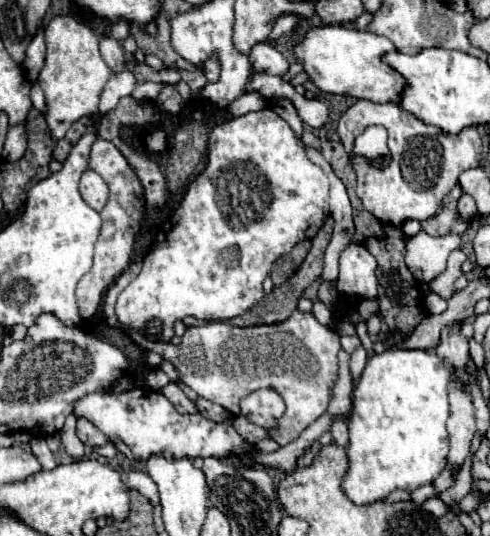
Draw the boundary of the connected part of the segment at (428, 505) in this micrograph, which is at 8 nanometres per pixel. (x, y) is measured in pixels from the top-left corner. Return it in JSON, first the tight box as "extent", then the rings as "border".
{"extent":[422,498,448,516],"border":[[[428,498],[426,502],[422,502],[422,508],[434,516],[442,516],[448,510],[448,506],[440,498]]]}

